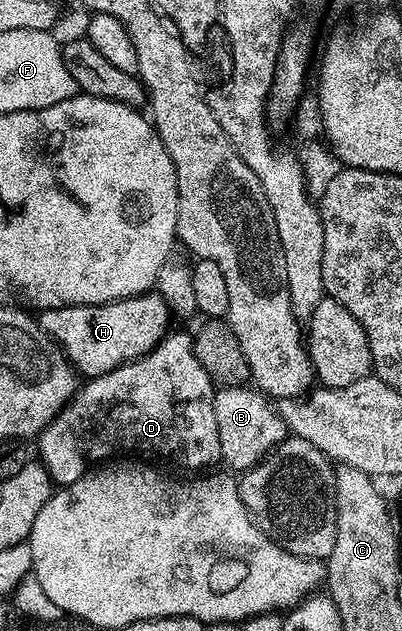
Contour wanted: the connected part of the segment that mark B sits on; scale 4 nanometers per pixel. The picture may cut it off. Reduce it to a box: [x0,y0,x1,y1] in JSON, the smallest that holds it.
[214,385,286,471]

